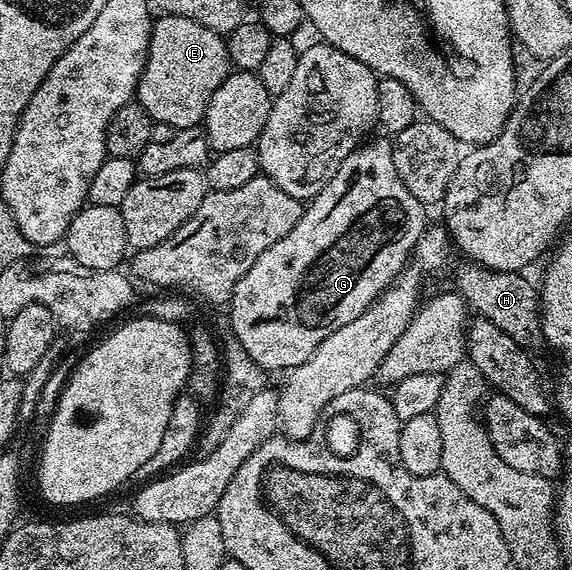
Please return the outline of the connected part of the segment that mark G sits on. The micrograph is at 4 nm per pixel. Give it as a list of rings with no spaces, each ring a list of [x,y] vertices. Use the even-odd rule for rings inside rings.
[[[382,139],[360,143],[341,162],[339,175],[306,205],[297,226],[265,249],[237,282],[229,301],[229,328],[260,368],[290,370],[306,362],[325,338],[366,312],[407,267],[425,227],[425,205],[405,190],[393,164],[392,141]]]

